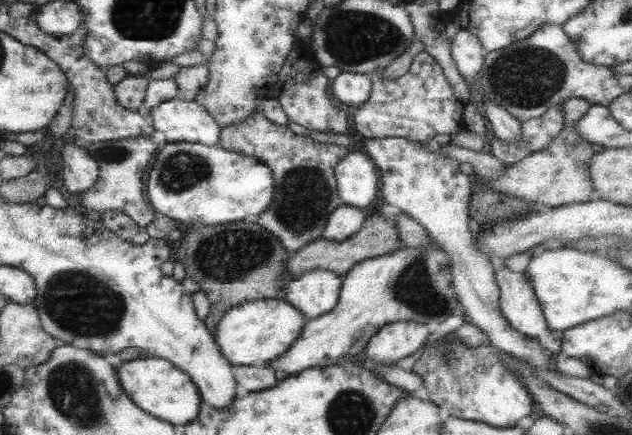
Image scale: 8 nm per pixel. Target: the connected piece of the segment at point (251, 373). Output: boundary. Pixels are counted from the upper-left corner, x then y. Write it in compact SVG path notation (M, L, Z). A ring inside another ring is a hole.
M238 365L234 367L236 399L246 397L248 393L258 393L276 385L276 371L266 365Z

